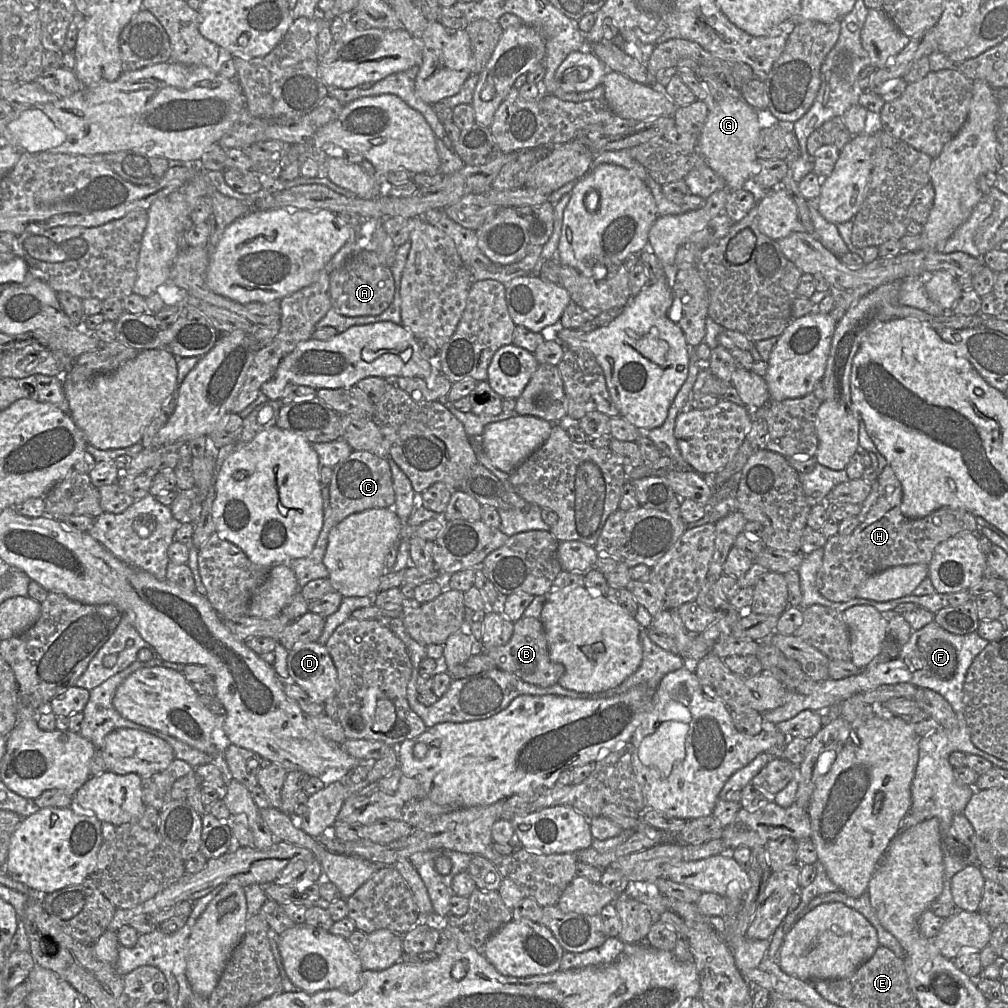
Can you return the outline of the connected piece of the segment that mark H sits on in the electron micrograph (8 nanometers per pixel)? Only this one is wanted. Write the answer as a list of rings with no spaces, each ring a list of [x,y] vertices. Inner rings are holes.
[[[887,464],[877,477],[878,498],[865,520],[850,535],[835,535],[823,548],[822,565],[816,575],[816,588],[832,602],[847,602],[857,597],[864,581],[888,568],[913,564],[928,565],[935,549],[947,539],[964,531],[975,533],[975,516],[963,510],[939,508],[923,518],[907,518],[901,512],[902,486]]]

